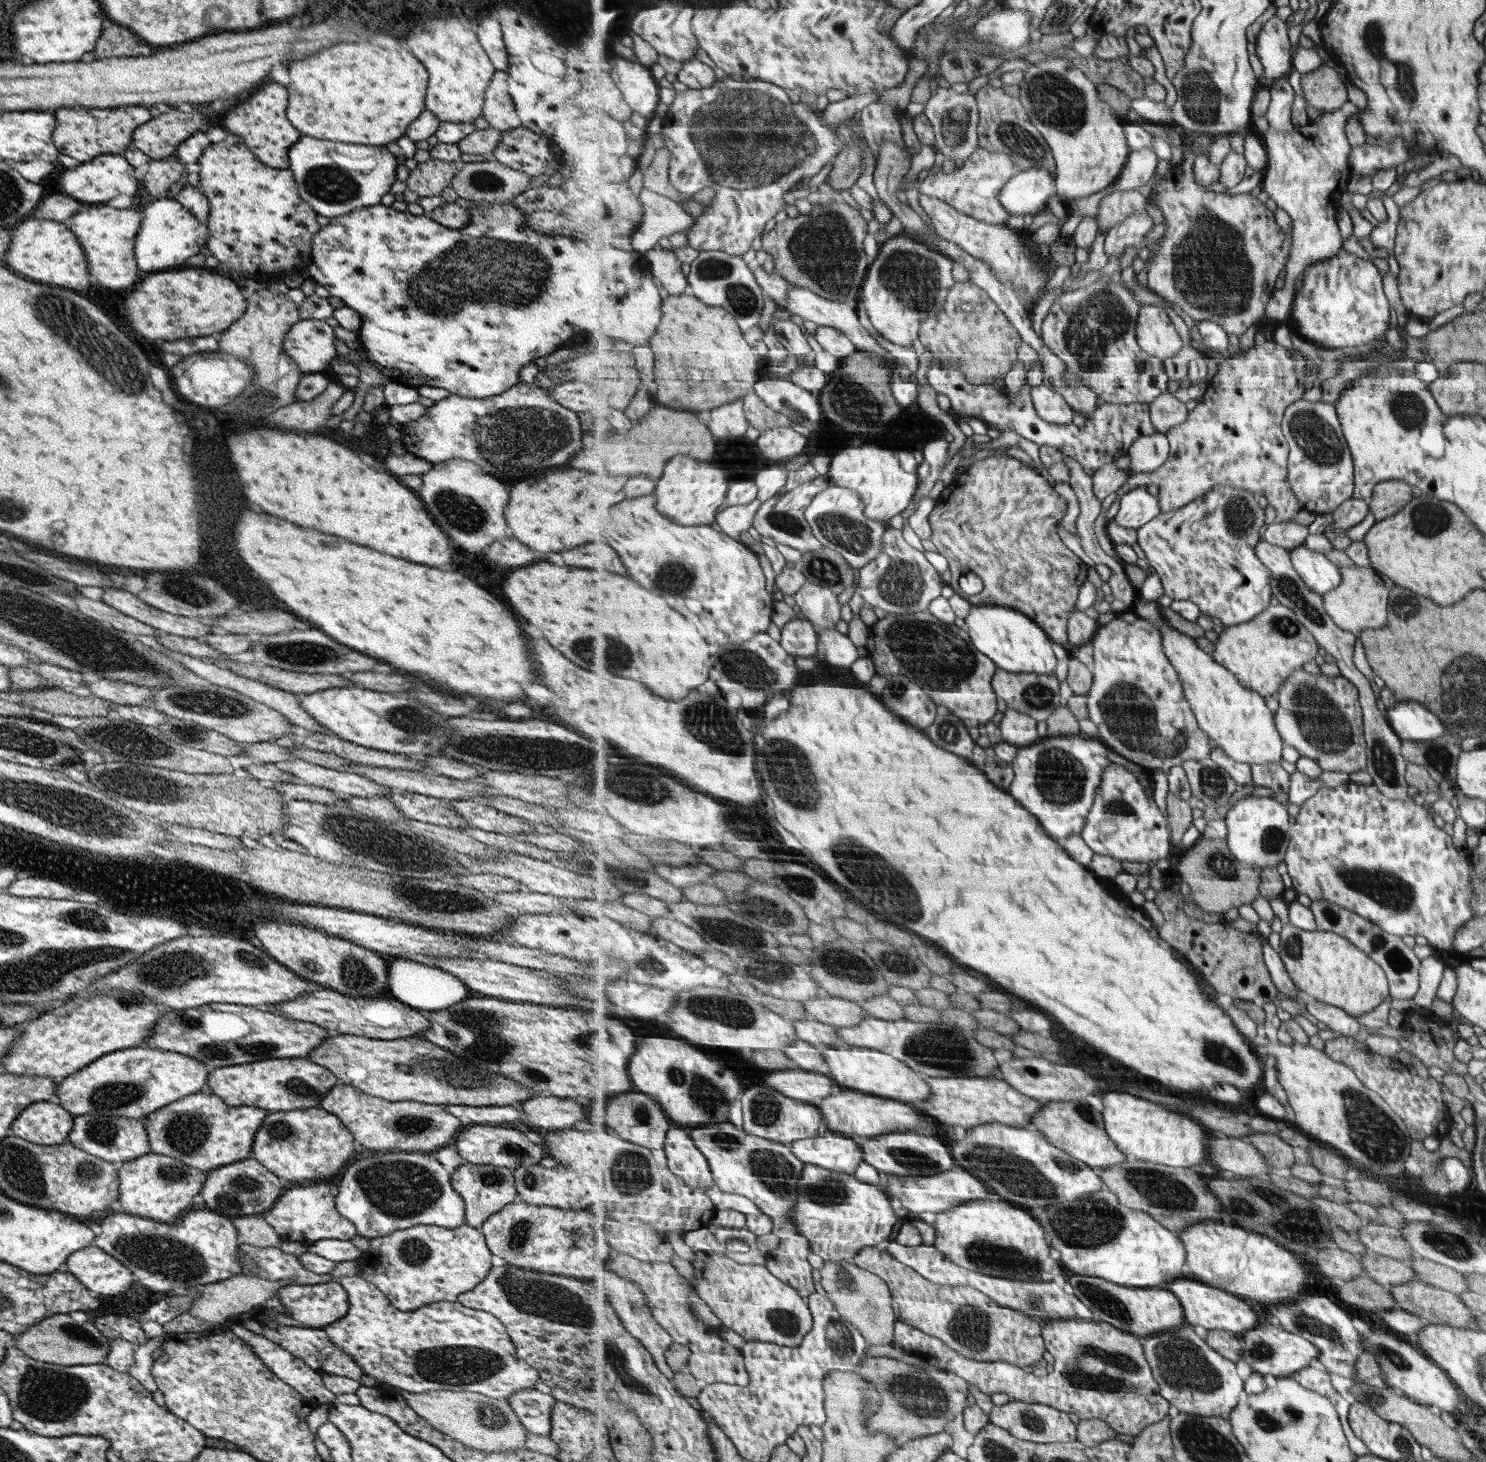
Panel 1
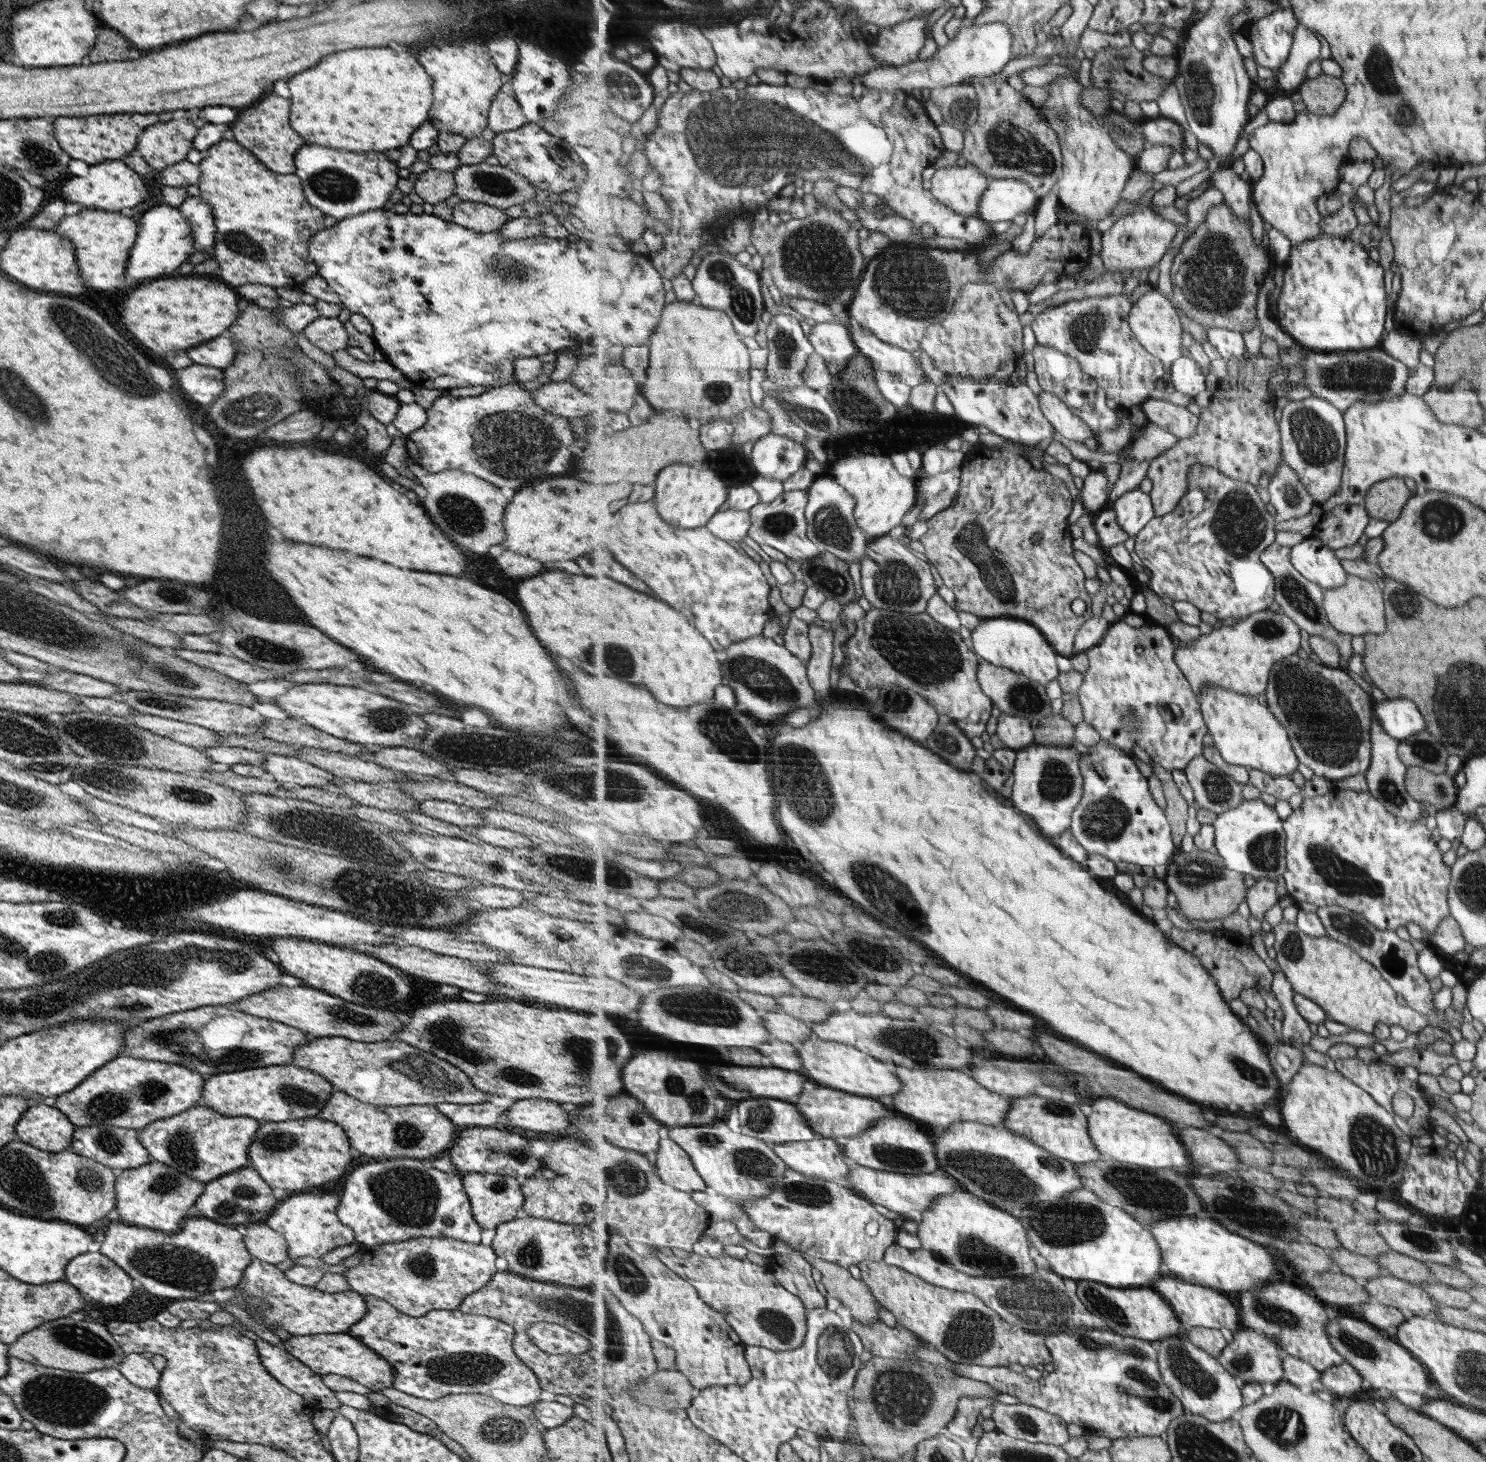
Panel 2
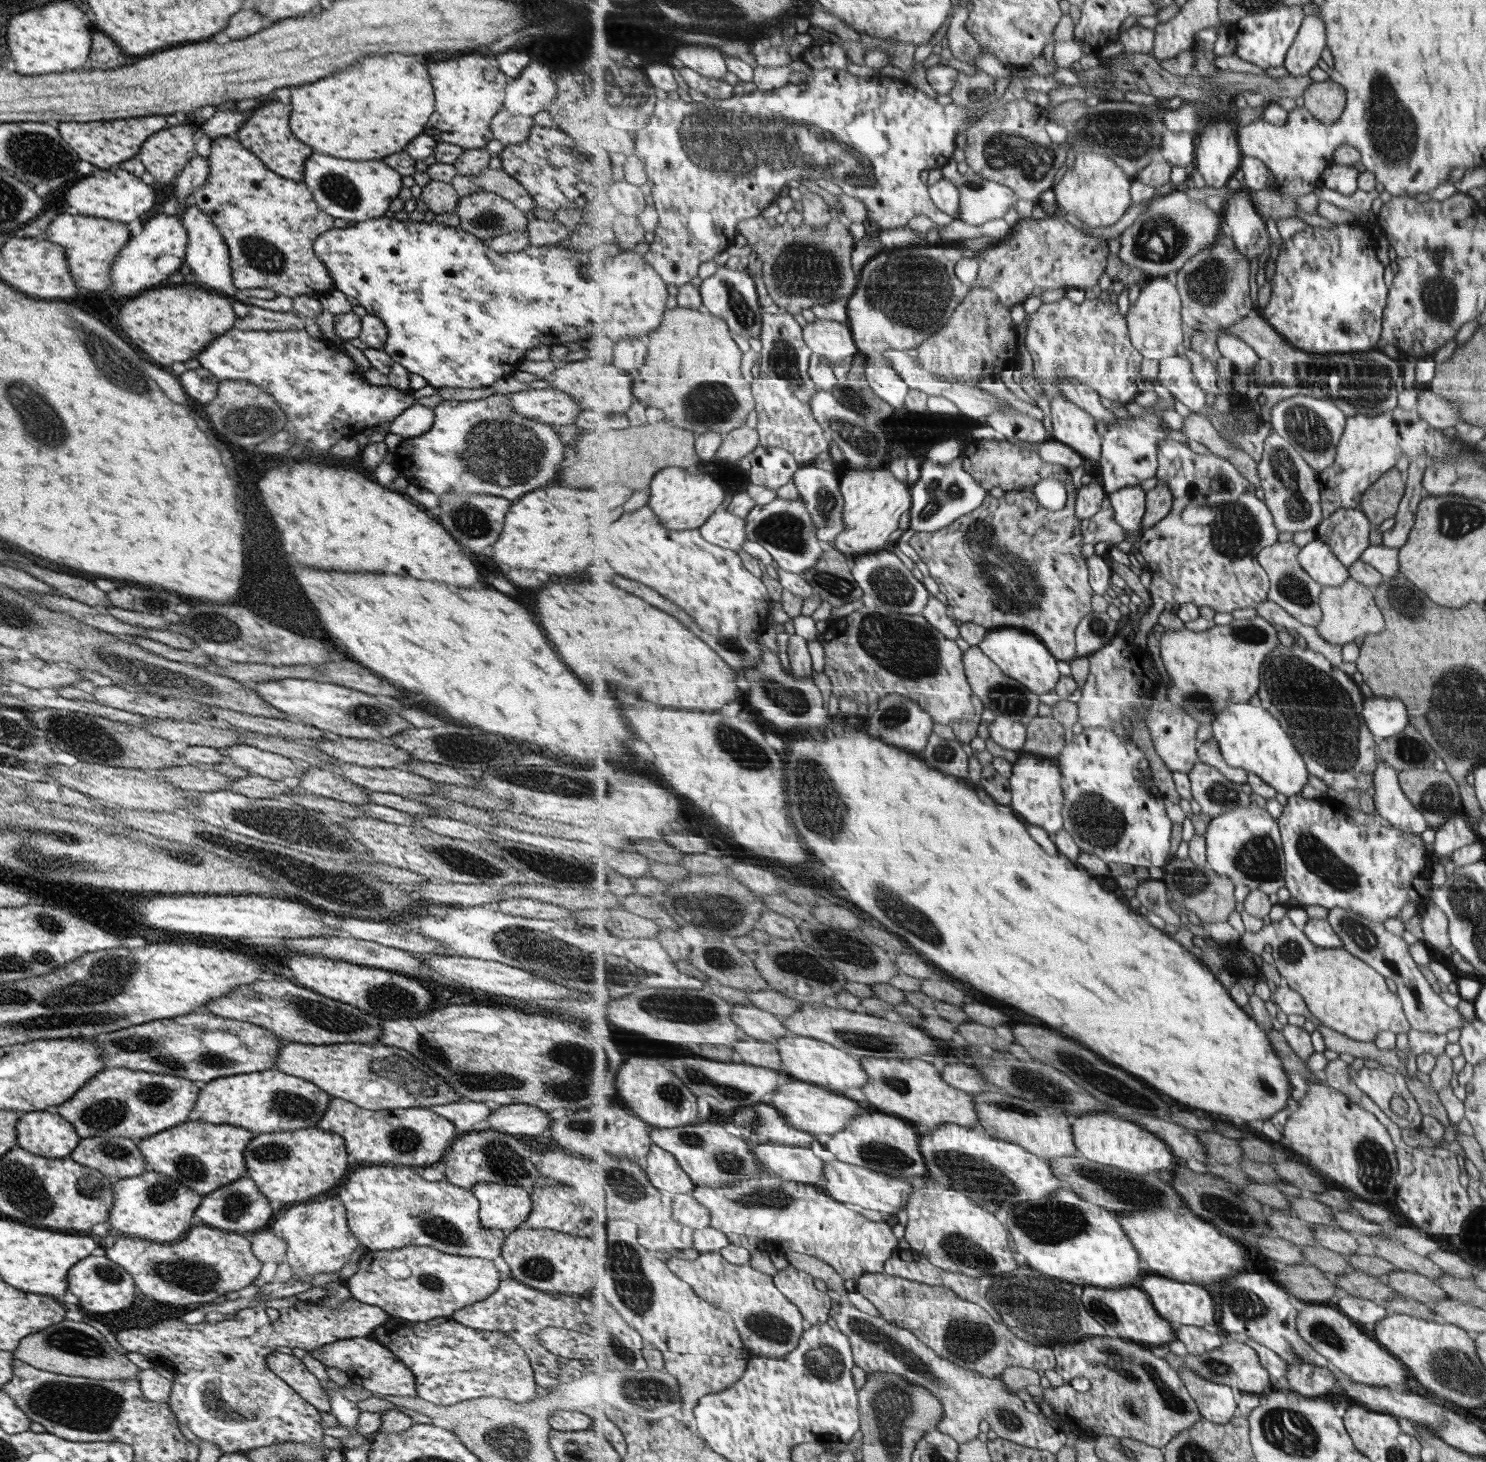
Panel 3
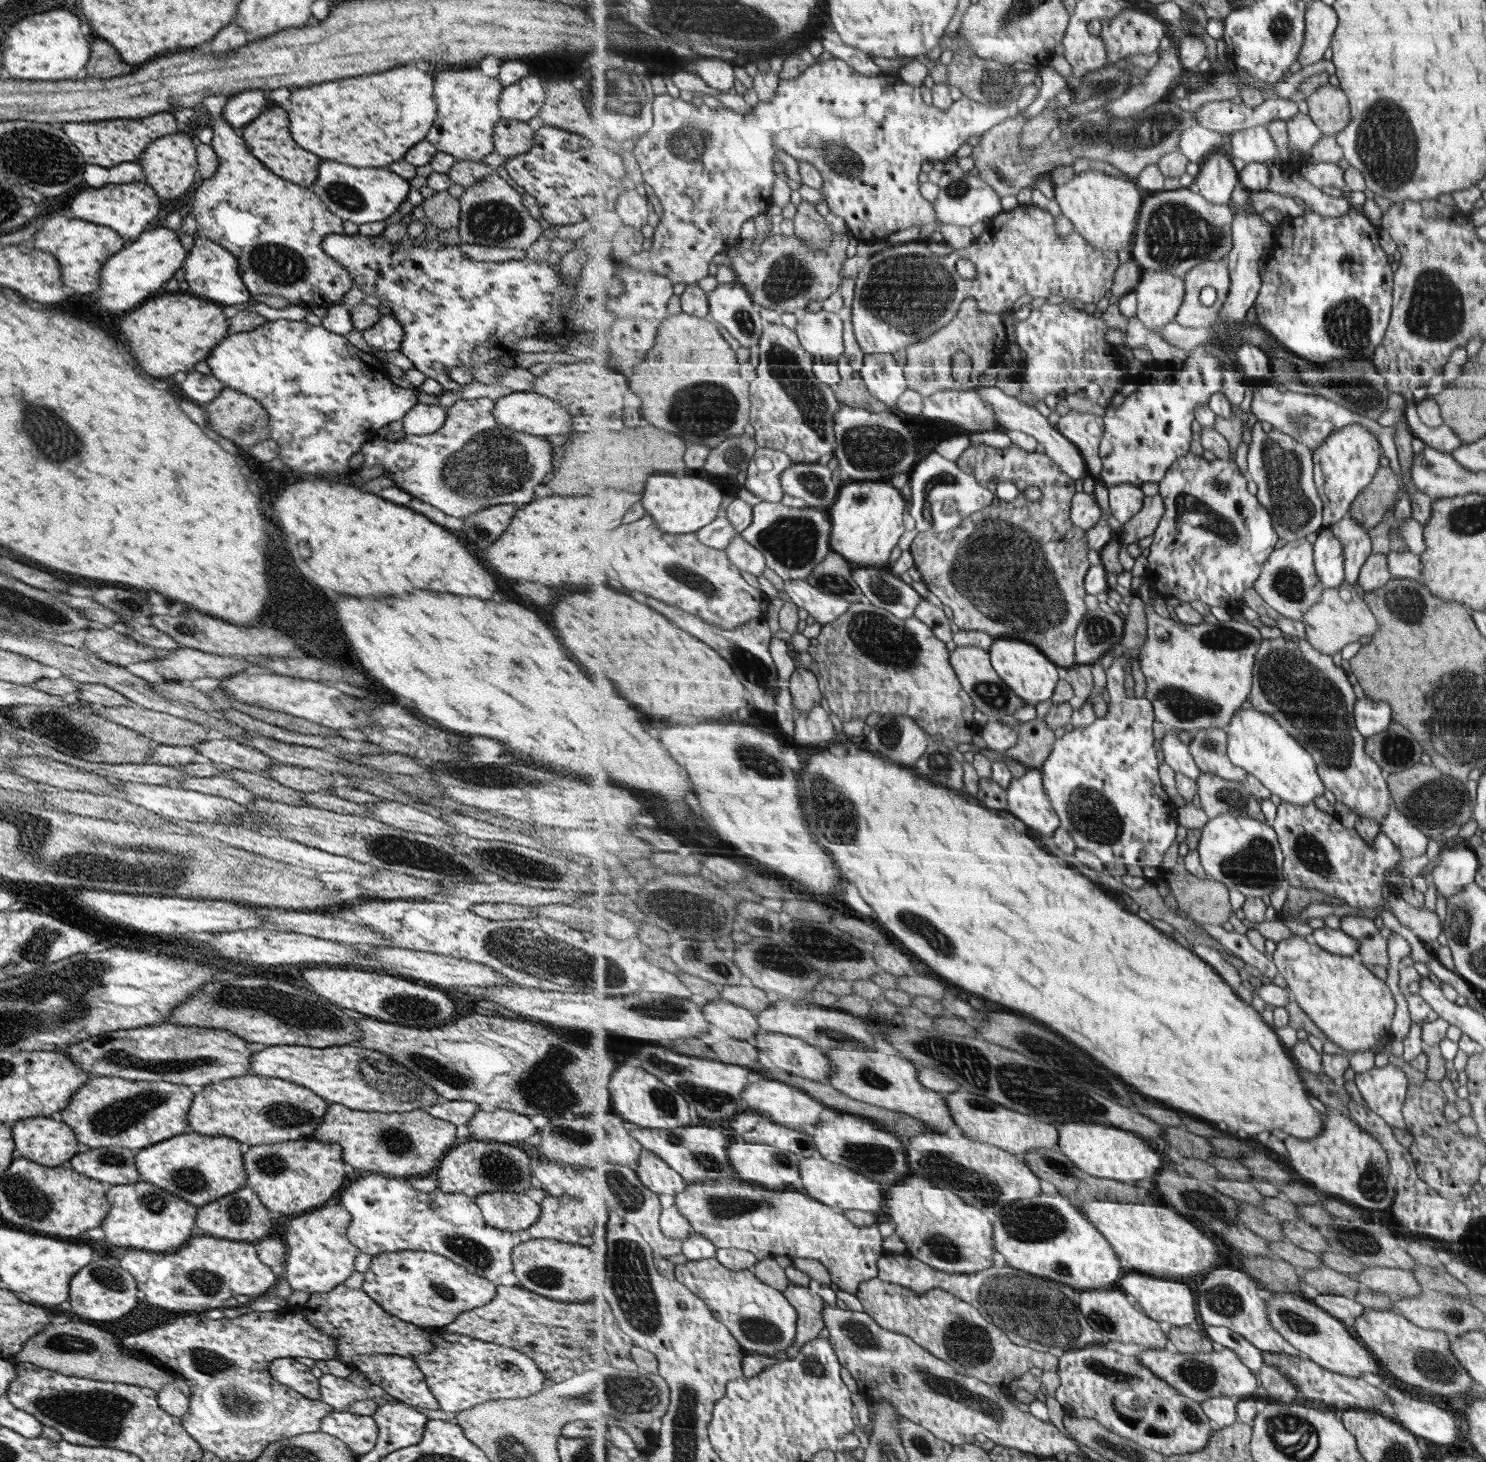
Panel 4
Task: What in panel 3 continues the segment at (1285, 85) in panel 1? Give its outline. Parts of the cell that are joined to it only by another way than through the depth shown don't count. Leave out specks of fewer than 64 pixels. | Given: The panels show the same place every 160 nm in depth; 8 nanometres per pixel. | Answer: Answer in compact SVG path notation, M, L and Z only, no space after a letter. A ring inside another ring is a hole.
M1320 14L1306 16L1284 67L1293 76L1307 76L1319 64L1325 48L1329 48L1325 21Z

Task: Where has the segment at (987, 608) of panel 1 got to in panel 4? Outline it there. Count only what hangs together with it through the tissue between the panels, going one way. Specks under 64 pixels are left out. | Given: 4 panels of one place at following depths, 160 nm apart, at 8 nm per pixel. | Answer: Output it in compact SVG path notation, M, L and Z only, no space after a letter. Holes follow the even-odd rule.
M999 637L994 639L989 655L999 676L1027 705L1045 702L1054 695L1061 680L1059 667L1038 646L1019 638L1011 640L1011 637Z

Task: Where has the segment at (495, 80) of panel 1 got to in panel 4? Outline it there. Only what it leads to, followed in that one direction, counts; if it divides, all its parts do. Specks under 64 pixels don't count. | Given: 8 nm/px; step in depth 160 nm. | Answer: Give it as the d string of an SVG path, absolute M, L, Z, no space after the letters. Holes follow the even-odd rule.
M503 117L492 130L493 151L501 153L505 160L523 152L533 145L532 130L526 122L509 120Z

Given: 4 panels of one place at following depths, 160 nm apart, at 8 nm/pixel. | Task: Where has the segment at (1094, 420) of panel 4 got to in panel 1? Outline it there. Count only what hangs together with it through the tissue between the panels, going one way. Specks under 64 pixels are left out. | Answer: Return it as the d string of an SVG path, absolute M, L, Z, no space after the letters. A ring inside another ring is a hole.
M1035 386L1032 388L1037 414L1051 424L1066 425L1073 422L1075 416L1074 407L1067 402L1067 399L1047 386Z

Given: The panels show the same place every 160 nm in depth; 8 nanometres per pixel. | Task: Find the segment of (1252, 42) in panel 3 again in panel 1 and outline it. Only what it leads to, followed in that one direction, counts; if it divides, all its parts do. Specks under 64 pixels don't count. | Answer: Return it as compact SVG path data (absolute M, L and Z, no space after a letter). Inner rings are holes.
M1273 15L1263 25L1255 45L1264 77L1270 84L1292 72L1295 47L1289 40L1289 26L1285 19Z

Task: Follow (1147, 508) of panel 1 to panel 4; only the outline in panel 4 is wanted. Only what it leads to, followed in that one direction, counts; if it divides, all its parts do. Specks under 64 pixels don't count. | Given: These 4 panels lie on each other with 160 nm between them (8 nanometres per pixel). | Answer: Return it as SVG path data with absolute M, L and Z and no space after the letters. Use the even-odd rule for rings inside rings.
M1129 483L1119 484L1109 488L1110 505L1114 517L1125 525L1134 516L1137 516L1144 507L1146 500L1141 487Z

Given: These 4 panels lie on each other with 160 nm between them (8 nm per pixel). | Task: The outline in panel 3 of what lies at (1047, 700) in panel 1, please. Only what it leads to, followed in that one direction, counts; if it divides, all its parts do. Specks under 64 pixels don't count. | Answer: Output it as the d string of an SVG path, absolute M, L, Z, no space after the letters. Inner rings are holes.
M971 646L964 652L964 665L966 666L968 681L975 694L985 703L986 708L993 711L996 716L1005 715L1015 721L1021 721L1024 725L1028 725L1037 717L1039 706L1041 706L1040 694L1032 691L1028 686L1017 681L1016 678L1006 675L1003 669L978 646Z

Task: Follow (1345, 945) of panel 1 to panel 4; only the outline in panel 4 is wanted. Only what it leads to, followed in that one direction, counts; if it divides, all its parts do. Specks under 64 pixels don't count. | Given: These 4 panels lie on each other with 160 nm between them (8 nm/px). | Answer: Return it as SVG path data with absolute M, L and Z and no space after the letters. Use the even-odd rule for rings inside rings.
M1296 935L1275 943L1273 959L1293 992L1293 1000L1327 1038L1343 1050L1351 1055L1367 1052L1382 1038L1394 1038L1392 1024L1398 1005L1396 996L1360 959L1333 954L1312 939Z

